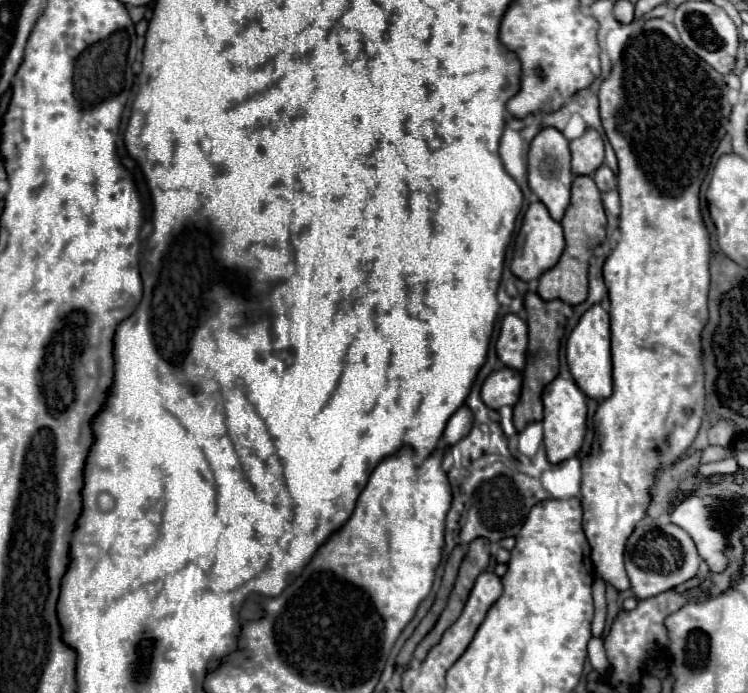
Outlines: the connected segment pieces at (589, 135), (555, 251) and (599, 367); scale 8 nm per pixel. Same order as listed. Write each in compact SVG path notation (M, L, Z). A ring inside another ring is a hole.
M587 129L583 137L571 141L571 171L573 175L593 175L605 159L603 139L595 129Z
M539 201L531 203L523 217L523 225L515 238L515 252L511 261L513 275L525 283L531 279L539 279L539 275L543 275L543 271L549 271L551 267L555 267L555 263L559 261L559 255L563 253L563 247L565 247L565 239L563 239L561 225L555 219L551 219L551 215L543 203L539 203Z
M593 305L577 323L567 339L567 363L577 387L595 401L603 401L613 393L611 349L609 349L609 313L601 305Z

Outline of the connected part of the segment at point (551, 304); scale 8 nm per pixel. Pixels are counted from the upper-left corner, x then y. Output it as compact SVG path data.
M537 293L525 295L527 327L529 327L529 353L527 353L527 367L523 371L523 395L521 395L519 403L513 407L513 423L519 433L529 423L543 419L543 401L541 401L543 387L559 375L559 341L563 339L563 331L565 331L565 315L563 315L561 307L563 307L561 301L543 301Z

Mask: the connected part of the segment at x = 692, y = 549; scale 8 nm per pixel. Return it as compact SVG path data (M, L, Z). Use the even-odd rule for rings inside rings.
M643 519L625 545L625 569L631 579L631 589L639 599L655 597L667 589L673 589L697 575L701 557L693 539L673 523L651 523Z

